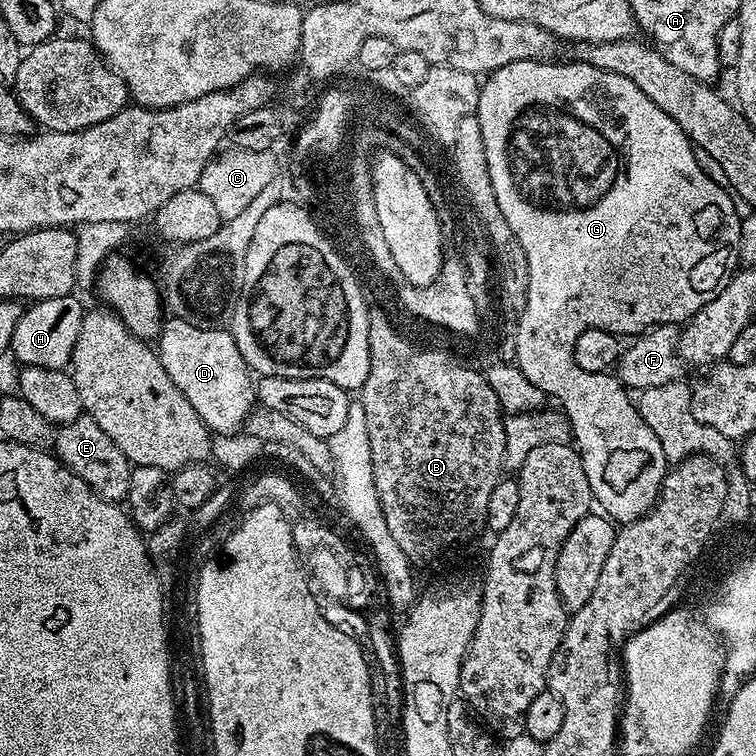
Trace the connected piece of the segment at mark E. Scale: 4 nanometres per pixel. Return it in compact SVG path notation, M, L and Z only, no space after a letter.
M87 414L79 416L74 422L61 424L56 429L56 446L54 455L61 464L65 464L71 472L78 474L82 482L86 482L104 500L124 502L128 499L130 490L130 474L133 464L128 461L126 454L110 442L109 436Z

